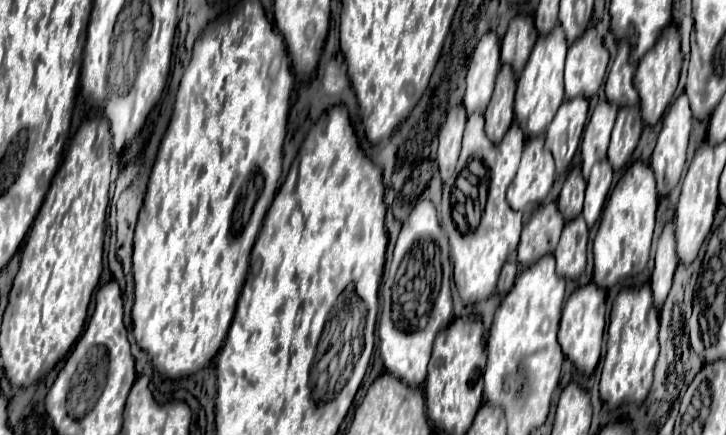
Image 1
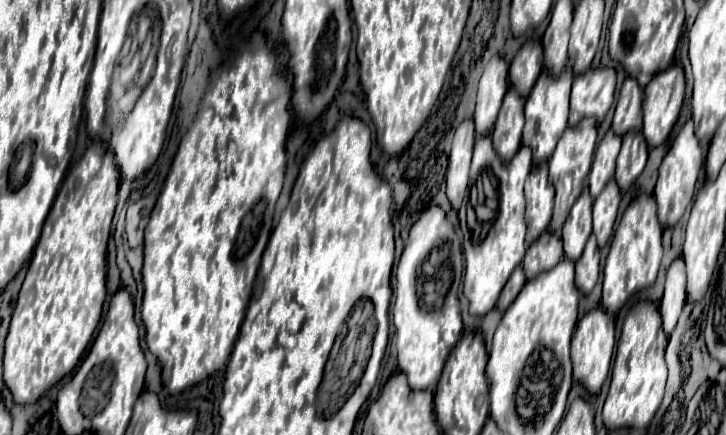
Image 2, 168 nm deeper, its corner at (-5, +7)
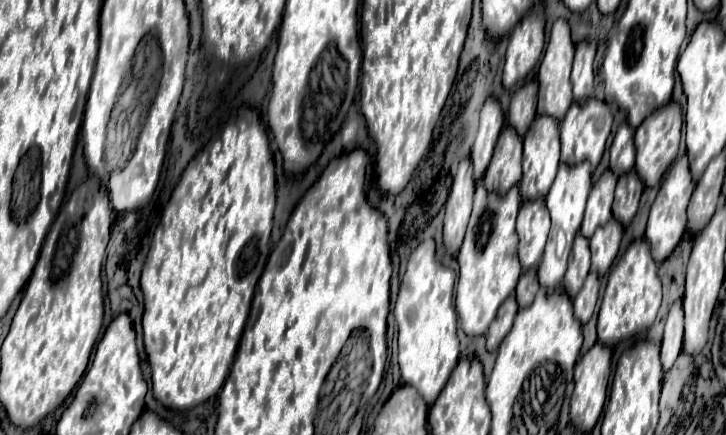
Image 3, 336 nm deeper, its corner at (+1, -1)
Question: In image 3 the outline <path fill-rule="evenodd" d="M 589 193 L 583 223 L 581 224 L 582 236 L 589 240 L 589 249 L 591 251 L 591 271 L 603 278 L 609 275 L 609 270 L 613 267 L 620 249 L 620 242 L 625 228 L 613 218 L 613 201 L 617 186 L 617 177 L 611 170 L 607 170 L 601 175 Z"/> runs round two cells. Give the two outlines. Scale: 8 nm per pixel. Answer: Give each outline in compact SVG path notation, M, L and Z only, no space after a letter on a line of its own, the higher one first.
M611 170L601 176L591 188L581 224L580 234L588 240L598 228L613 219L612 208L618 179Z
M613 218L607 225L598 228L589 239L591 271L595 272L599 279L609 275L609 270L618 260L624 230L625 228Z

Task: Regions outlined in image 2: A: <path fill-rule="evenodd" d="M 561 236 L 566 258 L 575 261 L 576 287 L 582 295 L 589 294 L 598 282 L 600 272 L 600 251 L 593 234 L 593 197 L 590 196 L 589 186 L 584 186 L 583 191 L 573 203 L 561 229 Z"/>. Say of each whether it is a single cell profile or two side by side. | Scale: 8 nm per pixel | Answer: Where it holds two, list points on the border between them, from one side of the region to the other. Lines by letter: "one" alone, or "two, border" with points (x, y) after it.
A: two, border (592, 234), (588, 236), (575, 262)

